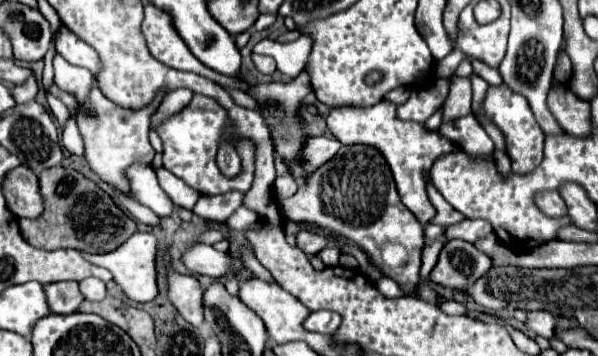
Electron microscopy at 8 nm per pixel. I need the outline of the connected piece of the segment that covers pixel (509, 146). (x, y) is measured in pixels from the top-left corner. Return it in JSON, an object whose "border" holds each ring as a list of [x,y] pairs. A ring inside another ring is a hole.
{"border":[[[506,85],[500,87],[490,87],[486,93],[484,101],[484,113],[490,117],[504,133],[506,137],[506,151],[512,159],[512,169],[514,173],[530,173],[542,163],[542,147],[544,147],[544,133],[534,121],[534,115],[530,111],[530,105],[526,97],[514,93]]]}

